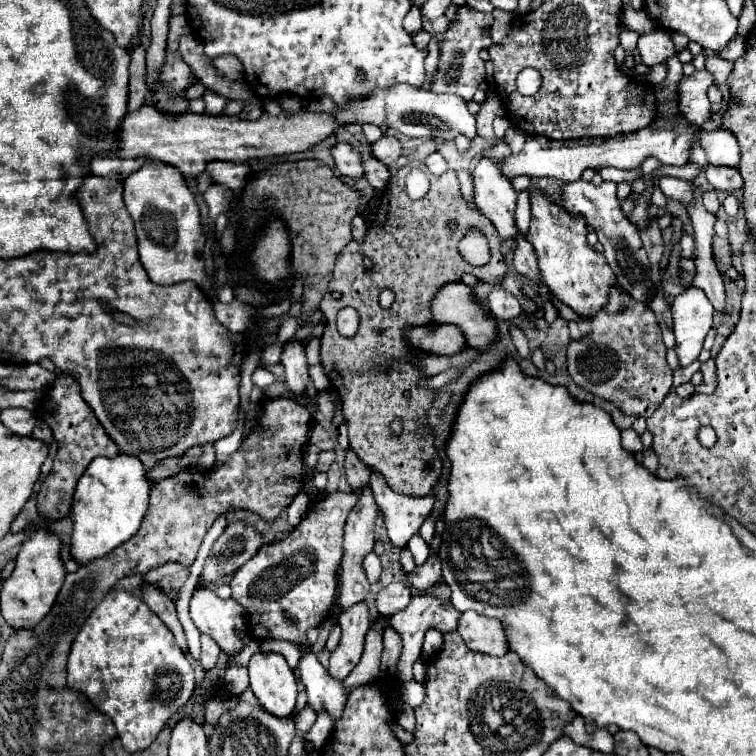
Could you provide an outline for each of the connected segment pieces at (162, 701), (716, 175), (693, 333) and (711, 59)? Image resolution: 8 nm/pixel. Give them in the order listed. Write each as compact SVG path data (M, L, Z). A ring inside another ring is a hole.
M110 590L86 618L80 634L76 634L68 656L68 686L82 692L98 712L114 722L126 752L138 752L146 750L166 726L168 718L190 700L194 692L194 670L176 646L172 632L156 618L156 614L152 614L152 610L148 610L142 598L122 590Z
M710 164L706 168L706 178L714 190L722 190L722 192L740 190L744 184L738 168L726 168L726 166L712 166Z
M686 288L678 294L670 306L672 332L676 336L676 354L680 366L692 364L704 344L708 330L712 328L712 304L700 288Z
M706 56L706 70L710 70L714 74L716 84L726 82L732 68L734 68L732 60L724 60L724 58L718 58L718 56Z

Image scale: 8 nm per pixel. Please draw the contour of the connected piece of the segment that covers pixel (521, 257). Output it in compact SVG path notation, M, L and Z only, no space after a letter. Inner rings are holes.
M518 234L516 236L516 250L514 250L514 268L516 272L520 272L522 276L526 276L528 280L532 280L534 284L544 282L540 268L538 268L538 260L536 254L532 250L532 244L526 240L526 236Z

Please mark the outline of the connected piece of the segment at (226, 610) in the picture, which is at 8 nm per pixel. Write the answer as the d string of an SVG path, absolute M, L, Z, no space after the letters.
M196 588L190 600L190 614L198 630L218 642L228 662L242 652L244 642L240 632L248 630L248 612L244 606L232 598L218 598L212 588Z

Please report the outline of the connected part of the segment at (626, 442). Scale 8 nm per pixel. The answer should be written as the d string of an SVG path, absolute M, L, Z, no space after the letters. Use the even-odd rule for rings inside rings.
M632 428L622 430L622 448L628 450L628 452L632 452L632 454L644 450L644 446L642 446L642 442L640 442L640 436L638 436Z

